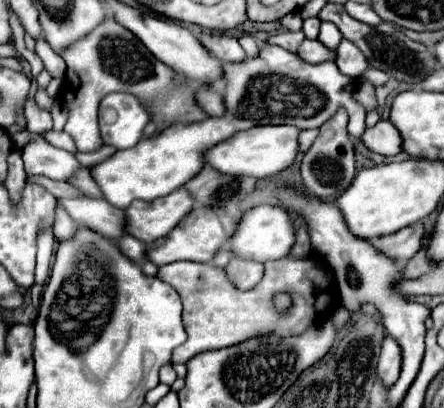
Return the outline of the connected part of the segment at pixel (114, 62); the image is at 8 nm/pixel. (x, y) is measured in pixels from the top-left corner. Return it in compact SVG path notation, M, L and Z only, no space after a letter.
M112 17L104 21L104 25L98 25L90 35L74 43L70 49L64 51L64 61L68 65L66 71L66 89L70 109L70 117L66 121L64 131L72 135L78 151L96 151L100 149L102 137L98 131L98 105L104 99L104 95L112 91L126 91L140 97L144 107L148 111L154 111L154 123L160 125L164 121L168 123L182 123L182 121L202 121L208 115L196 105L194 91L190 85L180 81L180 77L168 69L162 61L156 61L152 53L142 45L140 39L136 39L134 33L118 25Z

